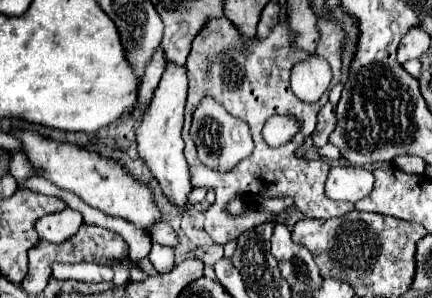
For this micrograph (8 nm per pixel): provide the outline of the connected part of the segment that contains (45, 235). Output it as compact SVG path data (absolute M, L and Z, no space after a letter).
M66 208L62 212L54 212L54 214L40 218L36 222L36 232L42 240L60 244L60 242L66 242L68 238L72 238L80 226L82 226L82 214Z

